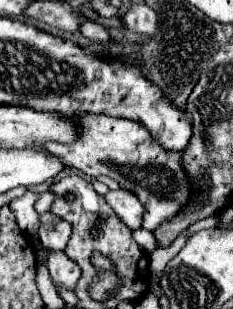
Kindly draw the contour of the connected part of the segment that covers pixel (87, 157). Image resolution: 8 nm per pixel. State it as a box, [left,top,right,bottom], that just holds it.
[43,114,189,230]

